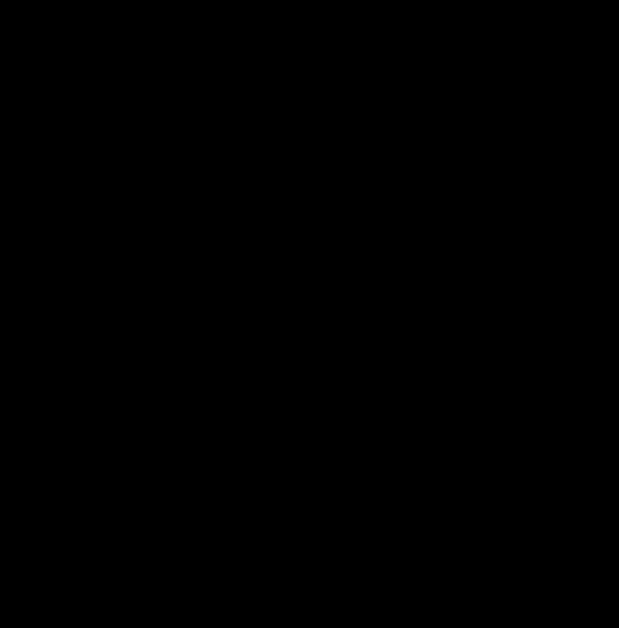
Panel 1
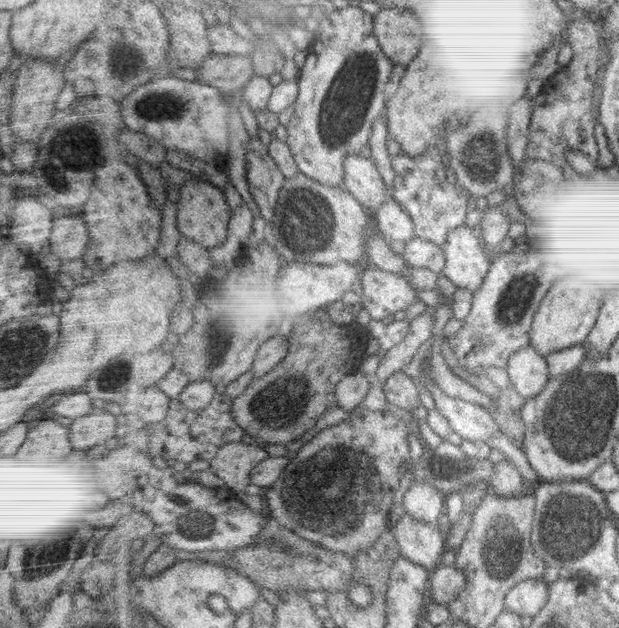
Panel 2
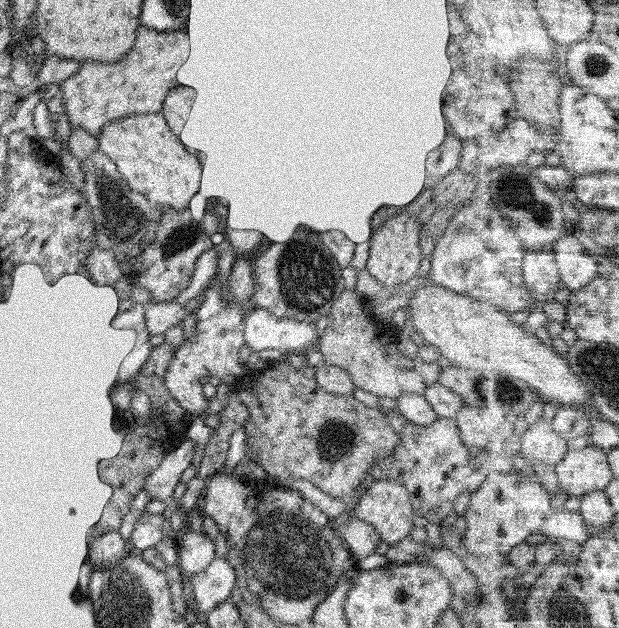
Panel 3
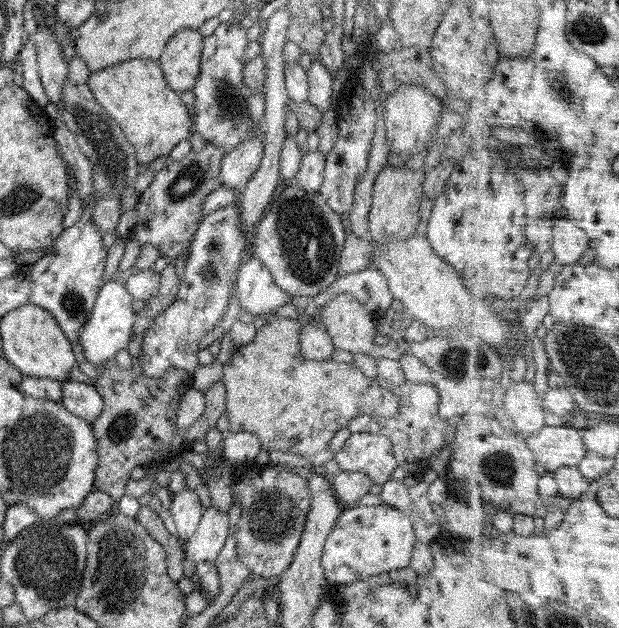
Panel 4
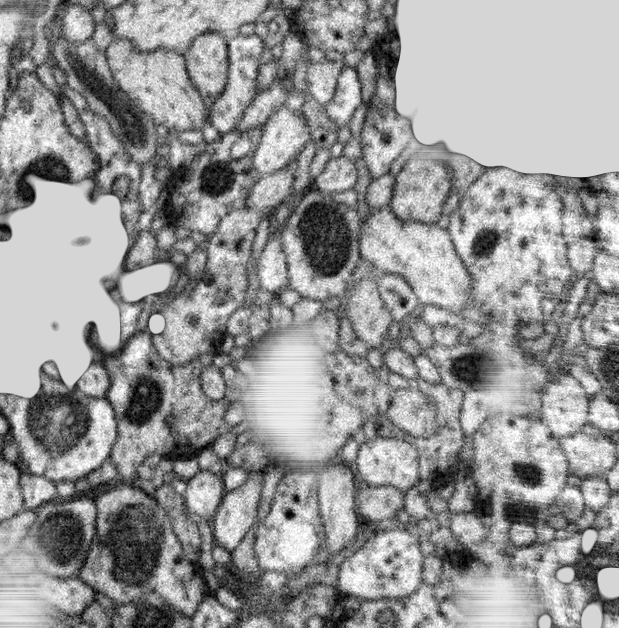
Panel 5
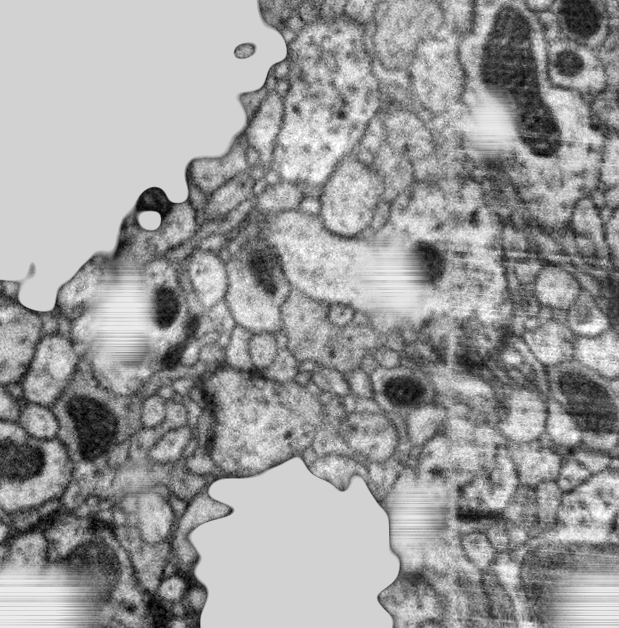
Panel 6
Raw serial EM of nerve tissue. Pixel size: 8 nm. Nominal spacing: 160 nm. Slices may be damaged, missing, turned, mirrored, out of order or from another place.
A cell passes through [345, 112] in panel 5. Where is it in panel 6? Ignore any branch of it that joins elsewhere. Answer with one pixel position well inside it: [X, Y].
[261, 133]

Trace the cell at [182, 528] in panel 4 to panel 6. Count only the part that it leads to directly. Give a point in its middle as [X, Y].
[156, 517]

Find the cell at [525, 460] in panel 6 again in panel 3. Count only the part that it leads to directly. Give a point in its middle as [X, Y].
[581, 472]

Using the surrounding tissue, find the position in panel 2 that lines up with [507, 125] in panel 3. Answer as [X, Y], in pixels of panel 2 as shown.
[82, 84]

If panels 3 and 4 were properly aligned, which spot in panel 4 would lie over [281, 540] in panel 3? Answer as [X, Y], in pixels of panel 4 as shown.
[270, 500]

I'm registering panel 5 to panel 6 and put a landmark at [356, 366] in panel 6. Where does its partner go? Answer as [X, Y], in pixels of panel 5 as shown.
[412, 343]

